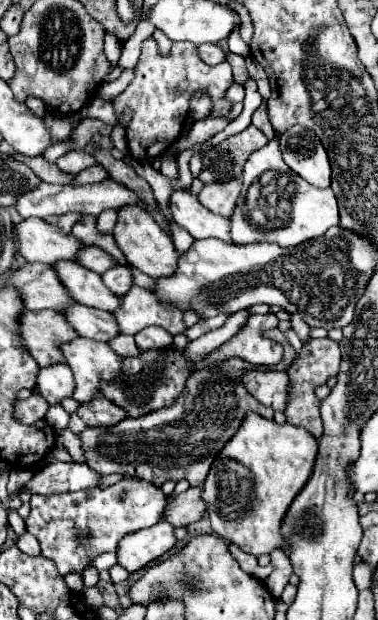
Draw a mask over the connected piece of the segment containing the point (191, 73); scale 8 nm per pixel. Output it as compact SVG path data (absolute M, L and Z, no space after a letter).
M148 37L142 43L142 55L134 69L134 79L130 81L126 91L112 101L116 115L122 115L126 107L134 111L134 117L126 129L132 157L138 161L156 159L178 139L194 91L202 91L212 97L214 115L226 115L230 111L230 103L224 99L224 93L232 83L232 67L226 61L214 67L206 65L198 57L198 49L192 43L174 43L170 53L162 55L154 37Z

